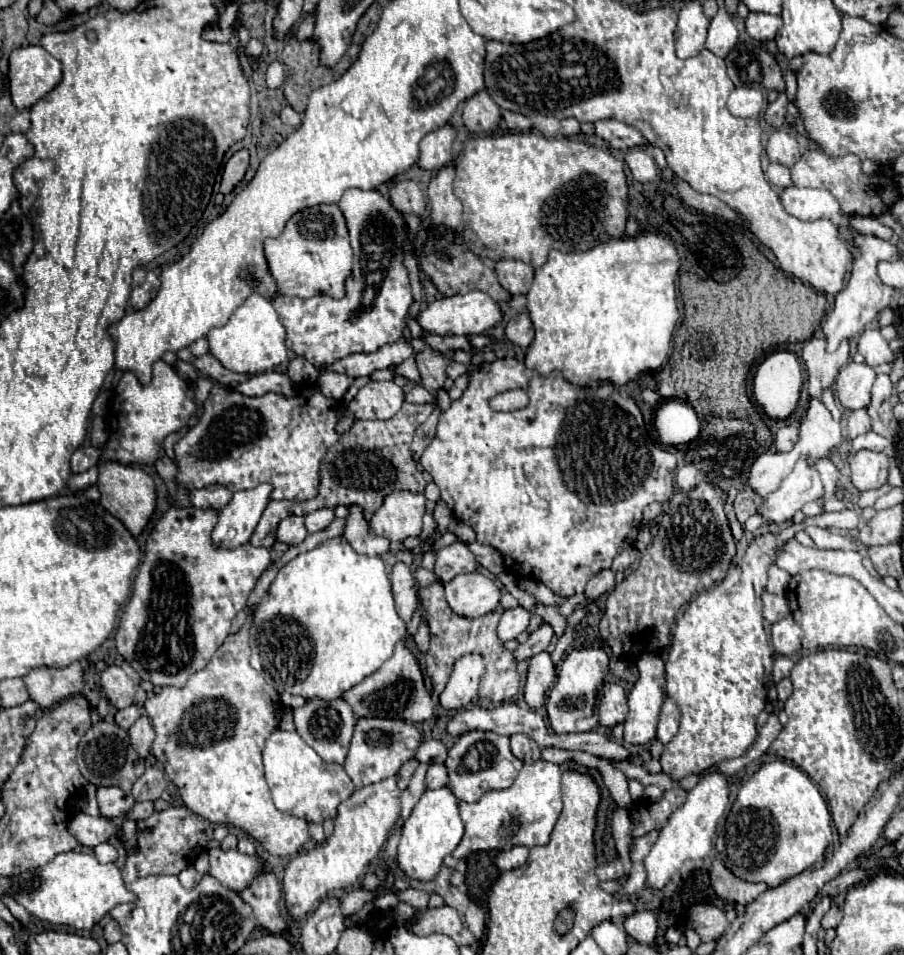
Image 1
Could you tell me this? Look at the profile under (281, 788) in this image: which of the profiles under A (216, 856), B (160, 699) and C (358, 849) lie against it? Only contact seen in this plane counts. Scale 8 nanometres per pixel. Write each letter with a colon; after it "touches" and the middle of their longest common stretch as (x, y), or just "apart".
A: apart
B: touches (269, 786)
C: touches (341, 802)

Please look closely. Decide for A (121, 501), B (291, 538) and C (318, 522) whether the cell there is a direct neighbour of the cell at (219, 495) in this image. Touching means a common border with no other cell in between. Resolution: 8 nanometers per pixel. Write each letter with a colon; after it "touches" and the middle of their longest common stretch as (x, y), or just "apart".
A: apart
B: apart
C: apart

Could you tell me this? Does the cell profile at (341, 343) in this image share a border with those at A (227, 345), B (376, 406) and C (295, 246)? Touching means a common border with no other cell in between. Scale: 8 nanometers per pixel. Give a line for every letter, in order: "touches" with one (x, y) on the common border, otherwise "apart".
A: touches (281, 323)
B: apart
C: touches (345, 278)

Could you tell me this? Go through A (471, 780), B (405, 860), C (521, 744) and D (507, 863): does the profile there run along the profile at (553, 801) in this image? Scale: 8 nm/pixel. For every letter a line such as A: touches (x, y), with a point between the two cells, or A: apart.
A: touches (494, 789)
B: touches (463, 825)
C: touches (532, 761)
D: touches (513, 847)

